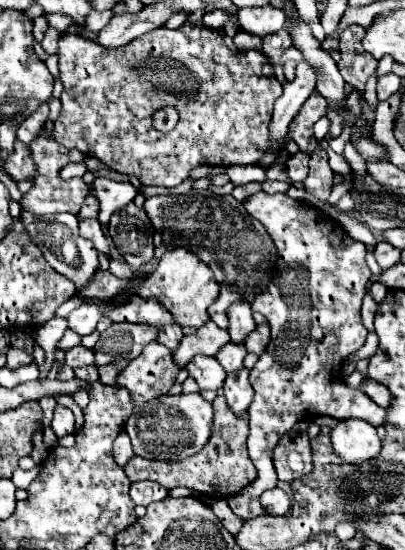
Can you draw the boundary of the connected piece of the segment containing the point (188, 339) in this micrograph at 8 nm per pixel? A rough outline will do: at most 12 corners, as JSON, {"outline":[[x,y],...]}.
{"outline":[[213,322],[181,338],[173,360],[185,368],[195,354],[215,356],[229,332]]}

